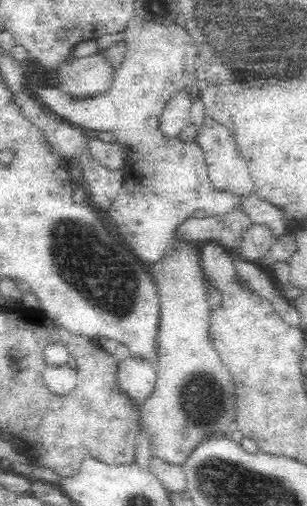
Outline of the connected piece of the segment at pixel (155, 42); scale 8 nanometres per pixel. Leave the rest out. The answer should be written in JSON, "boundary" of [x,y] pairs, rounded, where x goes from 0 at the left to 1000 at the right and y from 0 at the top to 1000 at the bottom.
{"boundary":[[[456,36],[423,40],[410,55],[404,123],[371,146],[358,174],[300,198],[228,198],[176,174],[137,174],[111,186],[111,198],[169,221],[176,233],[208,245],[274,257],[293,269],[313,261],[365,261],[378,289],[404,308],[397,372],[384,375],[365,411],[352,415],[378,447],[391,451],[417,490],[469,518],[508,522],[573,478],[580,451],[593,451],[638,415],[664,415],[678,427],[730,423],[756,411],[788,411],[821,443],[873,447],[886,474],[899,478],[932,462],[919,427],[893,407],[866,403],[840,383],[762,383],[710,375],[678,344],[671,300],[645,281],[593,281],[580,269],[554,273],[528,261],[521,233],[541,206],[638,154],[638,83],[619,75],[593,43],[502,47]]]}

